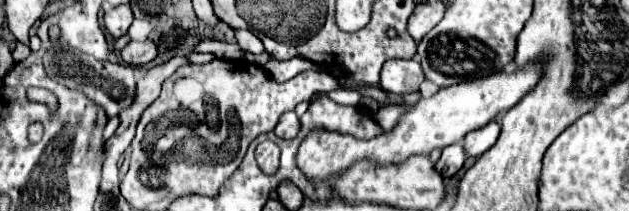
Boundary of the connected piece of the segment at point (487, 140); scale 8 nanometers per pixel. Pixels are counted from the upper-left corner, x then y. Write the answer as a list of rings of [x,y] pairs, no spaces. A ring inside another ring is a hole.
[[[491,121],[491,123],[487,123],[485,127],[467,133],[465,145],[463,145],[465,153],[471,155],[471,157],[483,155],[487,149],[491,149],[491,147],[495,145],[495,141],[497,141],[497,137],[499,137],[499,131],[501,131],[499,123],[497,123],[497,121]]]

